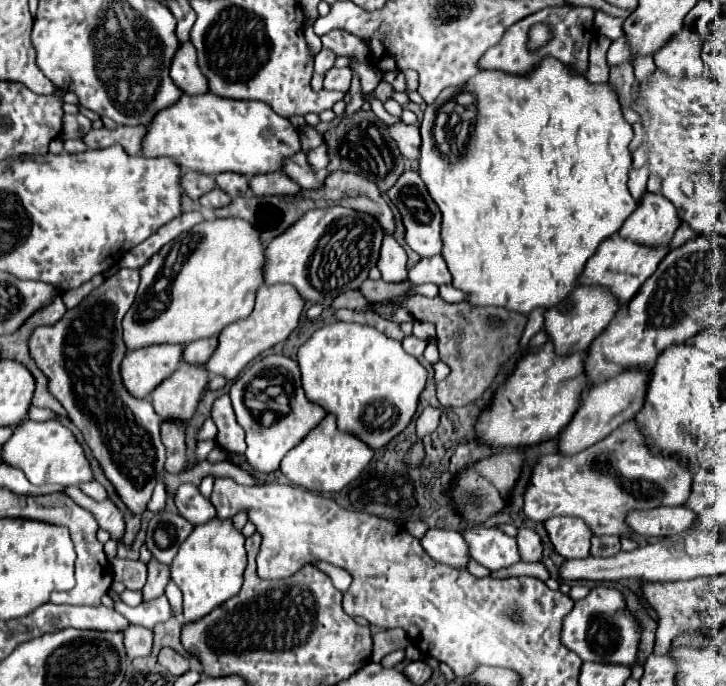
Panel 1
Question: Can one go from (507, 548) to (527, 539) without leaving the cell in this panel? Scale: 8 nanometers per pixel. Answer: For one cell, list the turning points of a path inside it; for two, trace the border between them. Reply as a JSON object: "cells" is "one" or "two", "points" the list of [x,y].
{"cells":"two","points":[[515,538],[519,546],[519,553],[521,553],[521,561]]}

